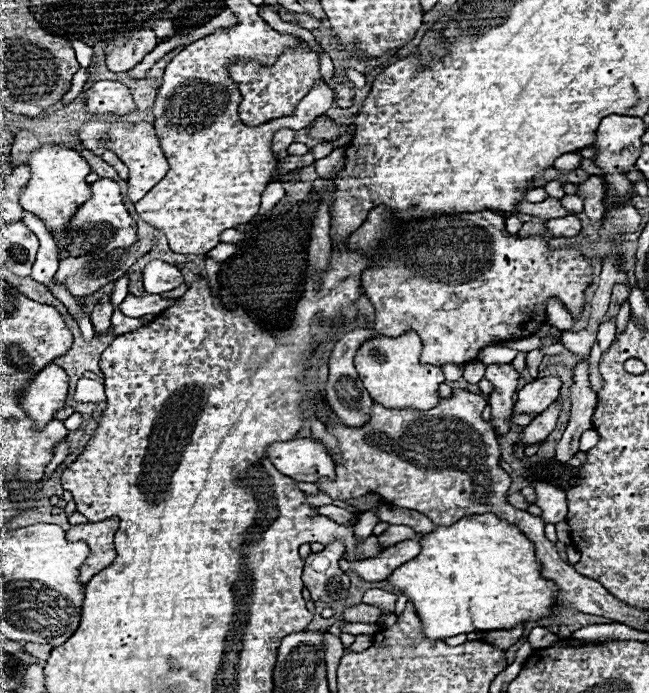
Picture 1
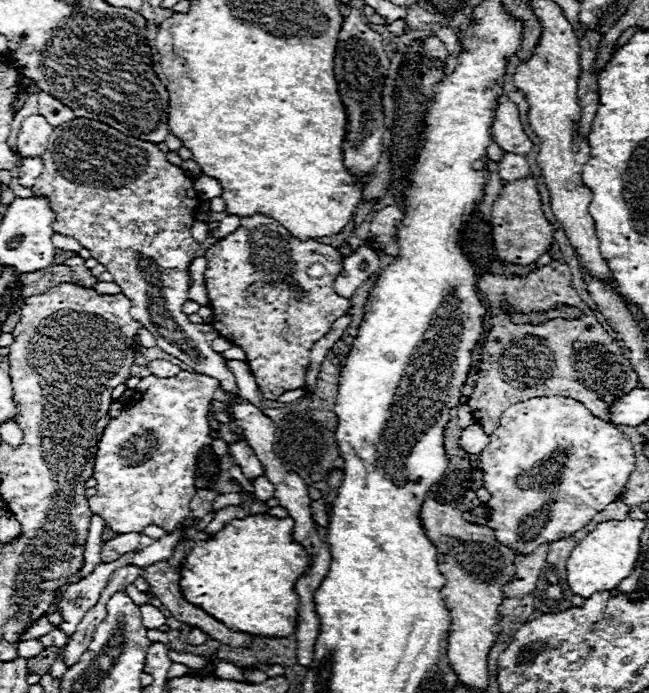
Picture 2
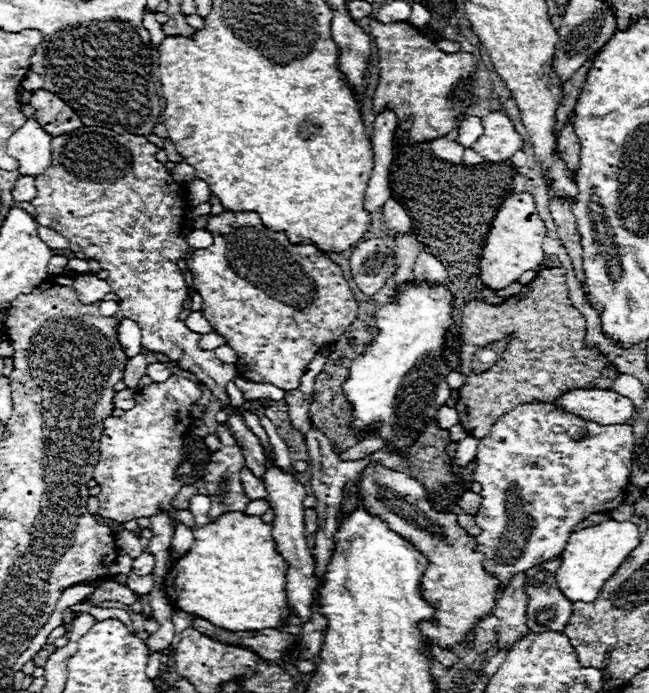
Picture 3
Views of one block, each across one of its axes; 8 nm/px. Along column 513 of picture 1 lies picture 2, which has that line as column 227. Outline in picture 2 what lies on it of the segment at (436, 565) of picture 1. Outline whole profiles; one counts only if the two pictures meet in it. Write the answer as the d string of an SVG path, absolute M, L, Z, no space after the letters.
M268 514L246 516L232 520L228 526L224 526L224 530L208 540L194 542L180 568L180 590L184 598L188 598L188 602L194 606L204 606L208 614L220 618L220 622L224 622L230 630L266 638L292 634L298 618L298 596L294 594L294 584L310 562L306 550L292 538L292 526L292 518L272 518Z

